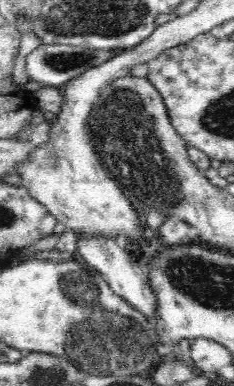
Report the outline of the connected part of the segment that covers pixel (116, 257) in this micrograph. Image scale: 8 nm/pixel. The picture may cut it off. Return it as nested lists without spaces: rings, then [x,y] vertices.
[[[80,238],[77,241],[78,252],[75,256],[83,258],[84,264],[96,269],[112,287],[114,294],[123,298],[130,306],[139,310],[149,321],[156,319],[156,293],[152,292],[148,269],[142,269],[130,261],[130,255],[124,251],[121,241],[110,238]]]

